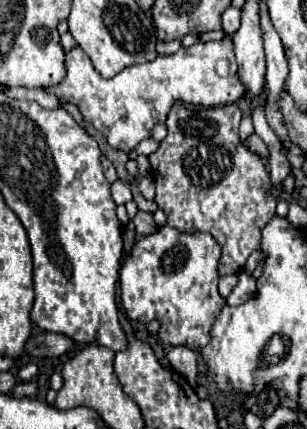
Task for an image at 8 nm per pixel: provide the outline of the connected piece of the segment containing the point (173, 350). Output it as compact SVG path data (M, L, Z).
M186 345L170 347L166 353L166 359L170 361L174 371L182 373L188 379L188 383L196 387L196 355L192 349L188 349Z

